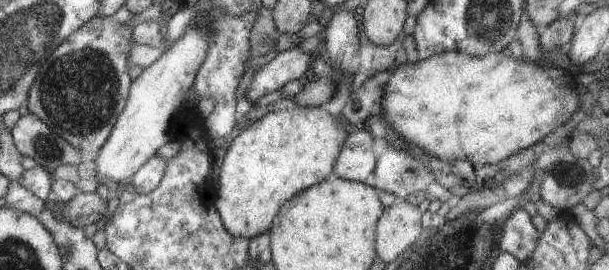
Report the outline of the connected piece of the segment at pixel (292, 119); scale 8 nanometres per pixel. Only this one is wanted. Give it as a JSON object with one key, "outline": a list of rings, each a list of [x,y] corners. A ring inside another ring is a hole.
{"outline":[[[297,105],[291,111],[282,109],[265,115],[236,137],[221,167],[221,183],[218,185],[222,200],[219,209],[227,230],[237,237],[247,237],[251,240],[259,237],[261,233],[272,228],[281,209],[297,196],[297,193],[305,192],[305,189],[313,188],[313,185],[320,184],[329,177],[339,157],[341,145],[349,134],[346,124],[337,123],[340,119],[340,113],[334,108],[325,111],[320,106]]]}

